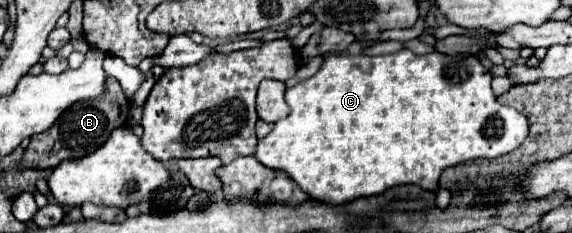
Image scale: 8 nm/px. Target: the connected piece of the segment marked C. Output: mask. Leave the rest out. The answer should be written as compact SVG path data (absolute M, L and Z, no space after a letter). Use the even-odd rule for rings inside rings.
M404 48L404 50L396 52L396 54L374 56L374 58L328 54L324 58L320 70L312 78L308 78L304 84L298 84L298 86L286 90L286 102L292 108L292 112L284 120L278 120L274 124L274 130L266 138L258 140L254 156L264 166L270 166L274 170L284 170L310 198L330 202L330 204L346 204L346 202L352 202L356 198L374 196L374 194L384 192L386 188L398 186L398 184L418 184L424 190L436 190L438 188L438 178L440 178L444 168L456 166L456 164L472 160L472 158L498 158L498 156L508 154L514 148L518 148L524 142L524 138L528 136L528 120L518 110L502 106L496 100L496 94L492 92L490 82L492 82L492 74L480 64L478 56L460 58L460 56L440 54L440 52L430 52L430 54L424 54L424 56L416 56L408 48Z

